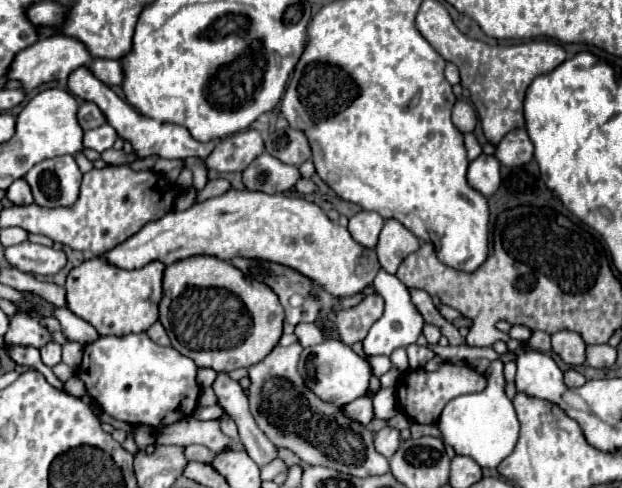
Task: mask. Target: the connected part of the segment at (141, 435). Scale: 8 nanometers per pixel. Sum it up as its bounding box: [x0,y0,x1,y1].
[135,426,155,450]

